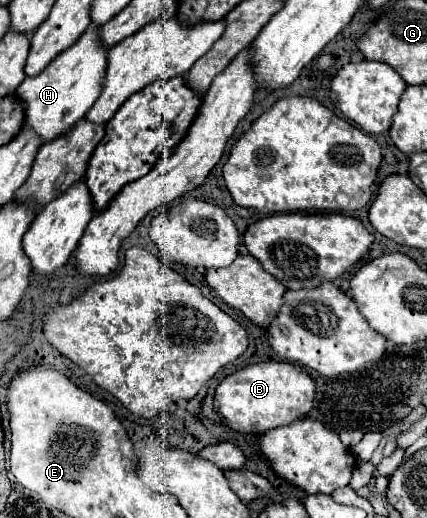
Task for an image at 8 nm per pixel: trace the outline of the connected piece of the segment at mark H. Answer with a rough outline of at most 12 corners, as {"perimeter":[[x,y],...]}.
{"perimeter":[[90,28],[16,88],[24,126],[66,136],[100,96],[108,50]]}

